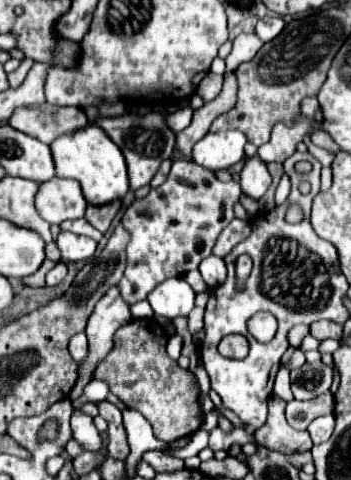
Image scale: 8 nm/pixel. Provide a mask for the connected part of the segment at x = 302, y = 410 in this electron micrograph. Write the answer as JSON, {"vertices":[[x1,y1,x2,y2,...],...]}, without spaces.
{"vertices":[[329,392,313,398,313,400,307,400,307,402,299,402,299,400,291,400,287,402,287,422,293,426,293,428,299,428,299,430,307,430,307,426,317,418,317,416,323,416,323,414,333,414,333,396]]}

